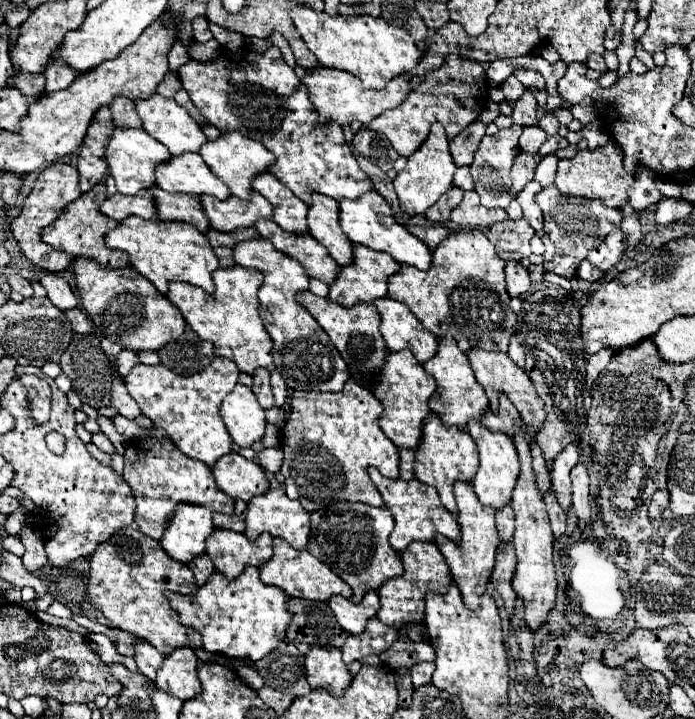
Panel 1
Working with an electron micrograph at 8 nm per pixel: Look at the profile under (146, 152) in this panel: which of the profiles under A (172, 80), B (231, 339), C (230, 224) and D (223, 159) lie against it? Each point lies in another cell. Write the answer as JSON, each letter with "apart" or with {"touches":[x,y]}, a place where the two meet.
{"A":"apart","B":"apart","C":"apart","D":"apart"}

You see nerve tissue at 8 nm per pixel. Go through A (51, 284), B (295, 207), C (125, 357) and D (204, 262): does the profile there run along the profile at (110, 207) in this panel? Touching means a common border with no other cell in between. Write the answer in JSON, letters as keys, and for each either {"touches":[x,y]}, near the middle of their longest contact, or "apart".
{"A":"apart","B":"apart","C":"apart","D":{"touches":[138,216]}}

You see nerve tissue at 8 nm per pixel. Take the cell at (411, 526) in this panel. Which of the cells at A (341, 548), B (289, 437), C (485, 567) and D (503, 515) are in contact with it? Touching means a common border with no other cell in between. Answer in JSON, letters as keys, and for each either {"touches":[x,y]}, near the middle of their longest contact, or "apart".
{"A":{"touches":[392,529]},"B":{"touches":[374,484]},"C":{"touches":[447,536]},"D":"apart"}

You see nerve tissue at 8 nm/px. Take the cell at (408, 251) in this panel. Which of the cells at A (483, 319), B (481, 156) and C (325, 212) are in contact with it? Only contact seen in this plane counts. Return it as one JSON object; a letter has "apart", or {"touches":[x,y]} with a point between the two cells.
{"A":{"touches":[419,268]},"B":"apart","C":{"touches":[340,225]}}

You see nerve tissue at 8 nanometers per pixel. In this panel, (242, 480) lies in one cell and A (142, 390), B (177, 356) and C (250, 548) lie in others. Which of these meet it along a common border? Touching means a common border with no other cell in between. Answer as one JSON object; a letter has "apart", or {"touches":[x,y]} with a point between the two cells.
{"A":{"touches":[220,457]},"B":"apart","C":"apart"}

